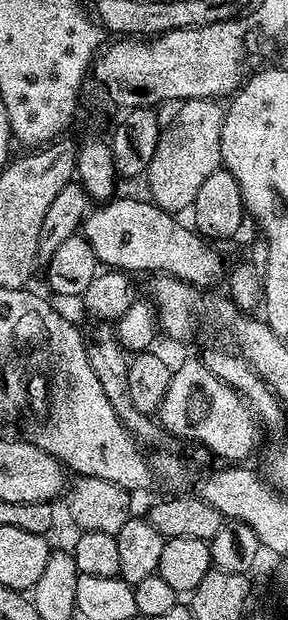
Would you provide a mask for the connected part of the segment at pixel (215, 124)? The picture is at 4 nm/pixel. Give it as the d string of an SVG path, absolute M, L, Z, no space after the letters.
M193 98L184 100L178 107L179 111L175 115L175 119L169 124L167 123L161 131L160 139L156 143L155 154L151 159L151 165L145 174L145 181L151 193L150 200L157 207L163 209L169 214L182 214L192 208L194 199L199 188L206 181L211 173L220 170L221 161L221 129L222 122L225 119L224 108L222 104L217 104L213 99Z

